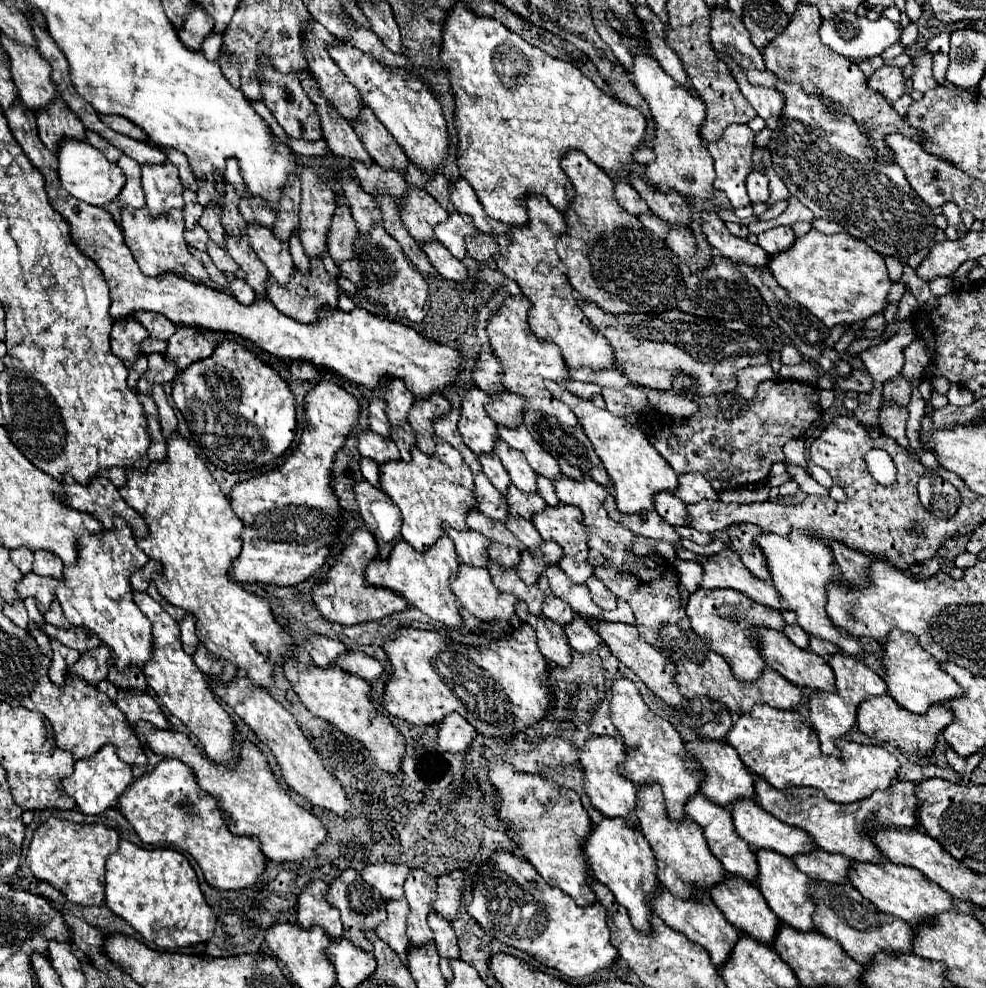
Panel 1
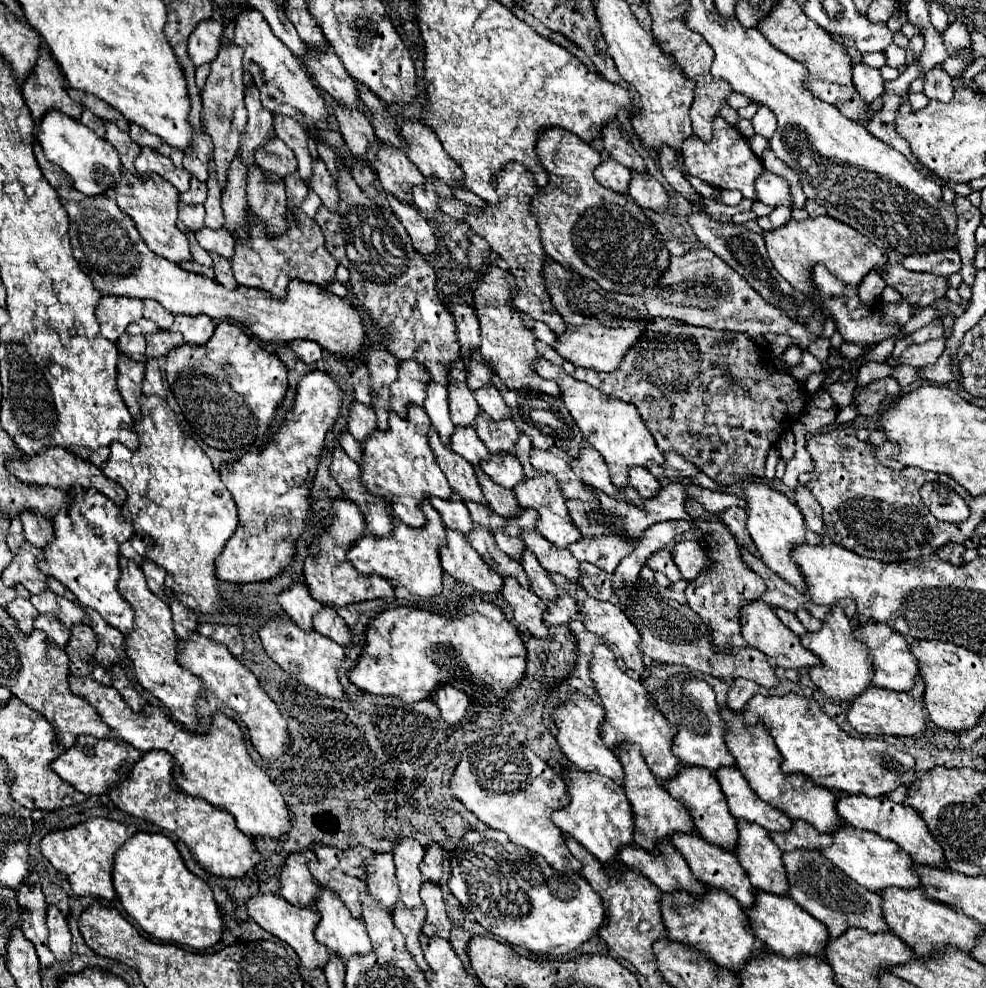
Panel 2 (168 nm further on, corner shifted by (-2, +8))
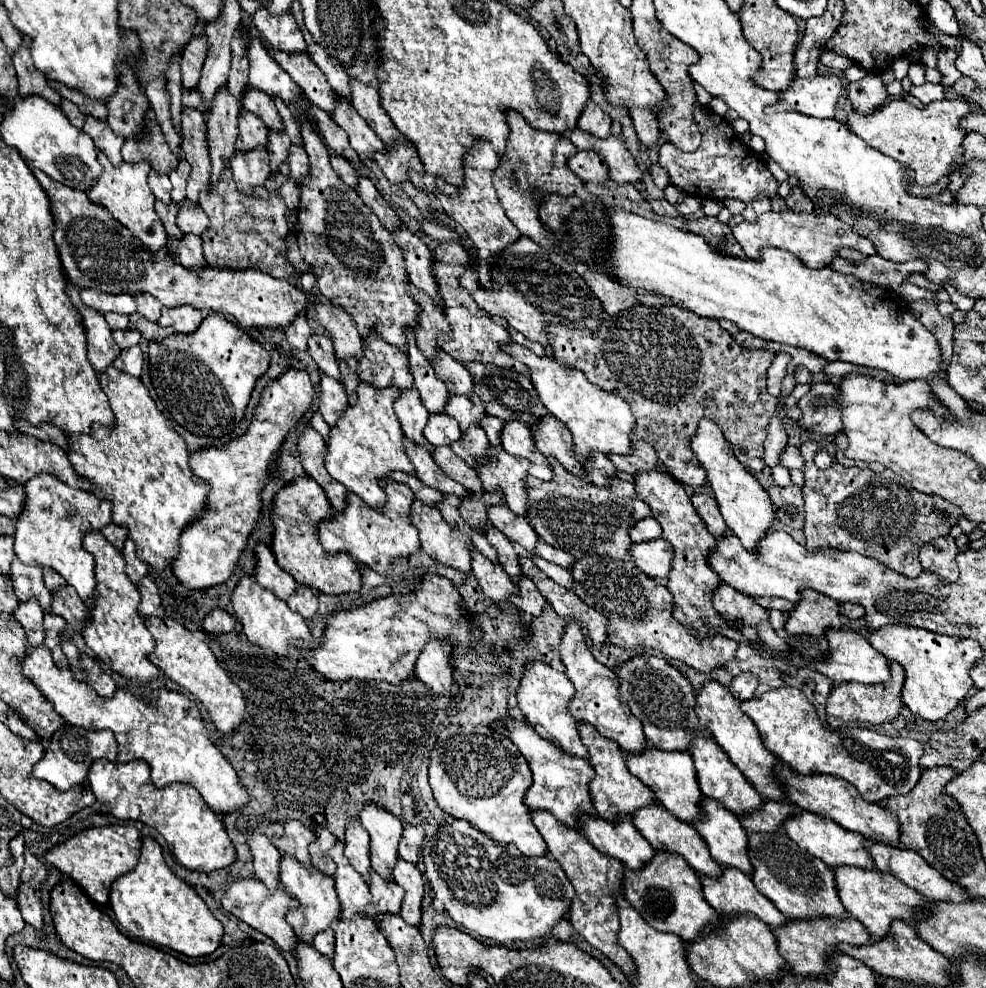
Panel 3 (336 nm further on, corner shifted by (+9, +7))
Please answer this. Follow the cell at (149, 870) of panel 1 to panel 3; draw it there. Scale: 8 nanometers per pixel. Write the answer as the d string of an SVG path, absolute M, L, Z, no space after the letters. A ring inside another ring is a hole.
M142 838L136 868L112 882L110 906L120 926L142 942L168 946L190 958L208 956L220 946L222 924L212 916L204 900L166 866L160 844L152 838Z

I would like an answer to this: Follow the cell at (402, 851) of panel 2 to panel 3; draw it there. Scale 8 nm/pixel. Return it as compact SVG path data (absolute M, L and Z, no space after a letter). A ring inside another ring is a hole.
M366 804L360 814L362 826L370 834L370 848L372 848L372 868L386 880L392 882L392 866L396 866L398 858L398 844L402 838L402 822L392 816L388 810Z

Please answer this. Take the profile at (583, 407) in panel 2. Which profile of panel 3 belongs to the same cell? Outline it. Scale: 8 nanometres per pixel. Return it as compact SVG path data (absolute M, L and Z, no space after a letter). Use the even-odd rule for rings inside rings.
M508 344L504 350L508 350L512 358L524 362L530 368L530 378L538 390L540 400L572 432L574 438L572 448L580 464L586 464L594 450L602 454L632 454L630 436L634 432L634 416L626 400L622 400L618 394L600 390L598 386L590 384L580 370L564 368L550 356L540 358L532 350L518 344Z

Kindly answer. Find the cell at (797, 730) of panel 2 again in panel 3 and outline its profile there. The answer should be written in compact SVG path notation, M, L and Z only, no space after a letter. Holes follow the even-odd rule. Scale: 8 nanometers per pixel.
M776 688L760 698L742 702L742 712L756 724L766 750L780 762L800 774L830 774L848 780L868 802L880 802L888 796L908 794L918 778L918 760L924 752L918 740L892 738L870 728L848 728L844 732L826 730L814 706L798 688Z

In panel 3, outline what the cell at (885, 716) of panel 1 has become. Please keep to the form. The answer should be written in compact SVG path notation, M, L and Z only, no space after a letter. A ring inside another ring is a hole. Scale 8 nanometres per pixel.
M890 662L892 668L892 678L886 684L840 684L834 686L828 704L826 704L826 714L828 714L828 724L832 728L842 728L848 722L868 722L872 726L880 726L884 722L894 722L900 714L902 708L902 686L904 686L904 668L898 662Z

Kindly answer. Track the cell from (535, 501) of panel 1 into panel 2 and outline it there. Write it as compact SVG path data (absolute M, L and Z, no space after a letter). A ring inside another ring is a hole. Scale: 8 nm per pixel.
M491 453L491 457L487 461L481 461L481 469L495 483L499 483L507 489L513 489L525 477L521 463L511 453Z

